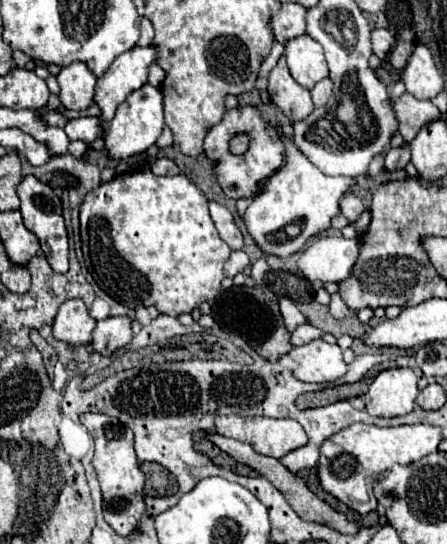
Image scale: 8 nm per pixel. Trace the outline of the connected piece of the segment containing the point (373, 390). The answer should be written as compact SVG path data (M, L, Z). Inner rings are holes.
M411 368L383 370L363 396L371 416L405 416L413 410L419 394L417 376Z

